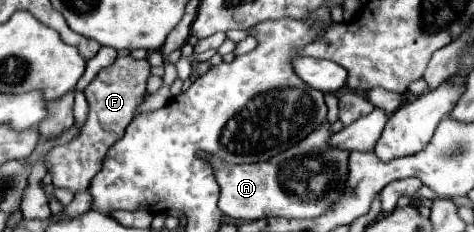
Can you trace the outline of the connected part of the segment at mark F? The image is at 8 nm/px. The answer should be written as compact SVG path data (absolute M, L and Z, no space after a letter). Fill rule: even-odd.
M117 57L113 65L101 69L97 77L89 83L85 89L85 97L89 101L89 117L85 125L81 127L79 137L75 137L71 143L51 149L45 155L45 161L49 163L49 173L53 177L55 187L65 187L71 191L85 191L91 183L91 179L99 173L103 157L107 149L119 141L125 133L125 127L133 121L135 109L141 105L145 97L145 83L149 77L149 61L137 61L133 57Z

